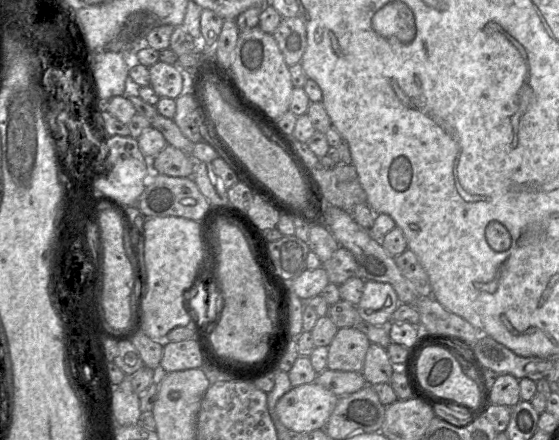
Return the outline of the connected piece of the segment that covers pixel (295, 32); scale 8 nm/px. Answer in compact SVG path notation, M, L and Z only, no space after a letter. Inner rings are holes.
M300 16L283 18L272 35L288 66L301 62L307 46L307 32Z

